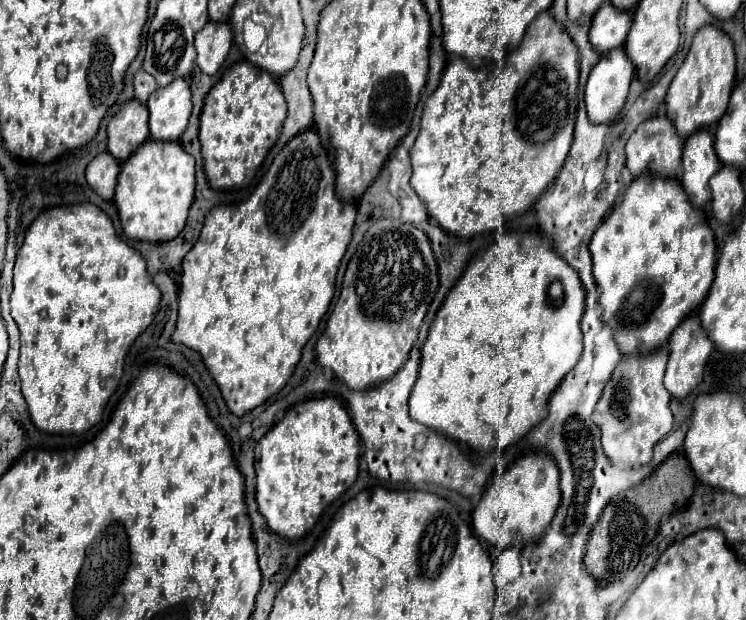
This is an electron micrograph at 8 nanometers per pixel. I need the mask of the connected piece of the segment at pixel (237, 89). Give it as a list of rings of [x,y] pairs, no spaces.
[[[248,61],[232,65],[210,89],[200,115],[200,145],[206,179],[212,189],[246,187],[268,151],[280,137],[286,119],[286,99],[278,81]]]

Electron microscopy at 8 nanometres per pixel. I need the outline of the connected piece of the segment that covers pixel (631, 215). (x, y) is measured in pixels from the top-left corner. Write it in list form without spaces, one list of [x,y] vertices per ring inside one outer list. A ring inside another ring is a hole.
[[[640,175],[624,191],[622,201],[596,229],[590,253],[594,259],[594,279],[600,287],[602,321],[612,329],[612,337],[624,355],[650,353],[666,343],[672,331],[696,311],[714,283],[716,243],[702,211],[694,209],[676,179]]]

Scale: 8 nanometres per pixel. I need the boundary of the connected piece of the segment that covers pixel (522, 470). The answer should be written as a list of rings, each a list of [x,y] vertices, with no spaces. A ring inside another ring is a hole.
[[[537,450],[516,460],[503,473],[494,474],[490,487],[472,511],[474,533],[492,545],[506,549],[512,545],[526,547],[536,543],[550,525],[560,505],[560,471],[556,461]]]

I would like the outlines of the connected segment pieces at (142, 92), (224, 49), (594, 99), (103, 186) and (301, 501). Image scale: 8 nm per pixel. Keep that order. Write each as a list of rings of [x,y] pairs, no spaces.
[[[138,71],[134,75],[134,93],[136,93],[136,99],[146,105],[150,93],[156,89],[156,79],[152,79],[152,75],[148,75],[146,71]]]
[[[208,21],[202,31],[196,33],[196,63],[206,75],[216,75],[222,67],[232,45],[232,31],[226,23]]]
[[[622,47],[600,57],[586,83],[586,111],[592,123],[608,123],[622,111],[632,77],[634,65]]]
[[[100,153],[86,167],[86,181],[102,199],[112,201],[118,183],[118,173],[120,173],[120,163],[112,159],[110,153]]]
[[[334,397],[296,403],[256,445],[256,503],[266,527],[284,539],[302,539],[322,511],[358,477],[360,437],[346,407]]]

